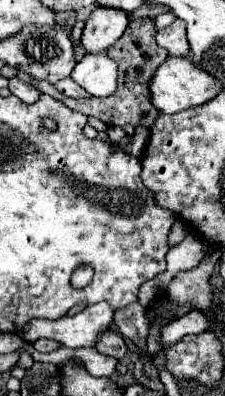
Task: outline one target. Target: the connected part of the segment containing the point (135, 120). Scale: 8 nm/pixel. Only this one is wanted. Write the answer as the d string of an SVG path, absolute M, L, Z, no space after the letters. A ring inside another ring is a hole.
M135 19L127 25L125 33L121 35L121 39L107 51L109 57L113 57L119 65L119 85L117 85L117 91L111 95L111 97L91 97L91 99L73 99L73 97L67 97L63 93L59 93L55 89L55 85L51 85L49 81L37 81L27 75L27 73L21 73L19 71L19 79L21 81L27 81L27 83L33 83L41 93L47 93L59 101L63 101L67 107L73 107L73 111L81 111L83 115L91 115L91 117L97 117L101 119L105 125L117 125L121 127L125 133L135 133L137 127L151 127L153 121L157 119L157 109L153 109L153 105L149 103L149 81L155 73L155 69L167 59L167 53L165 49L161 49L157 43L155 43L155 25L151 19Z

